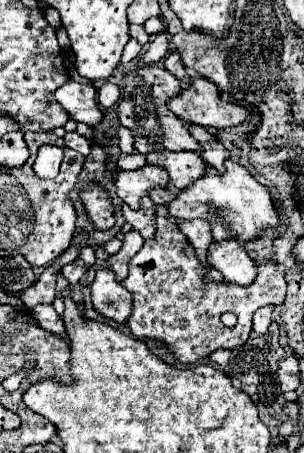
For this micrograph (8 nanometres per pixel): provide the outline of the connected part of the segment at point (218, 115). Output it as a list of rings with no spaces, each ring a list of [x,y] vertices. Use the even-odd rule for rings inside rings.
[[[192,77],[190,87],[182,89],[180,95],[168,101],[168,109],[184,123],[196,123],[214,129],[240,125],[248,117],[248,109],[224,103],[218,87],[204,77]]]

